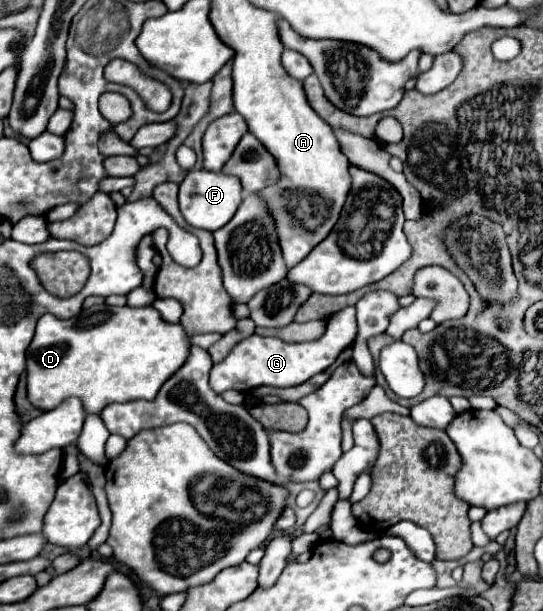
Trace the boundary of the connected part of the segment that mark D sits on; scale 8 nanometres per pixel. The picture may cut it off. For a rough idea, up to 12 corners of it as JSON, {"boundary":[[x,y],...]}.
{"boundary":[[151,307],[43,315],[27,395],[153,399],[191,341]]}

